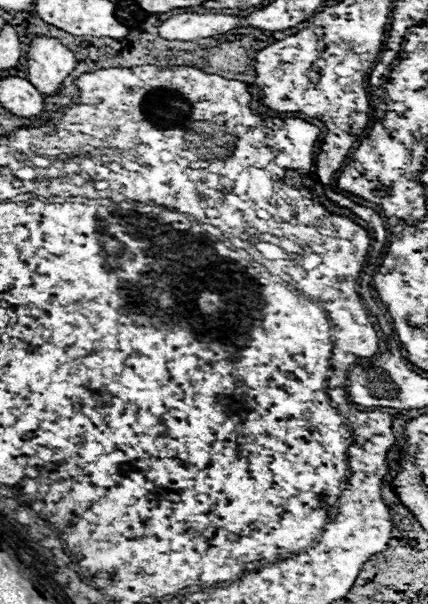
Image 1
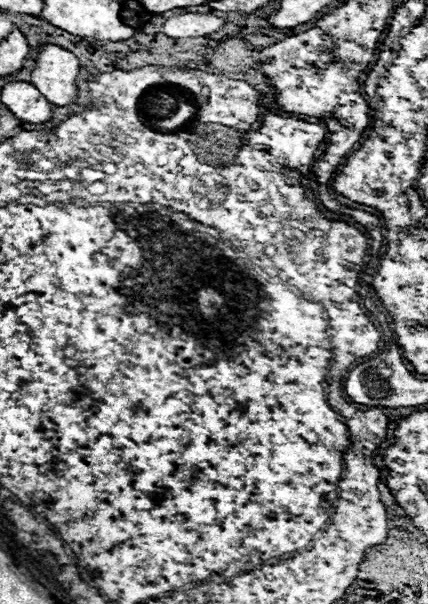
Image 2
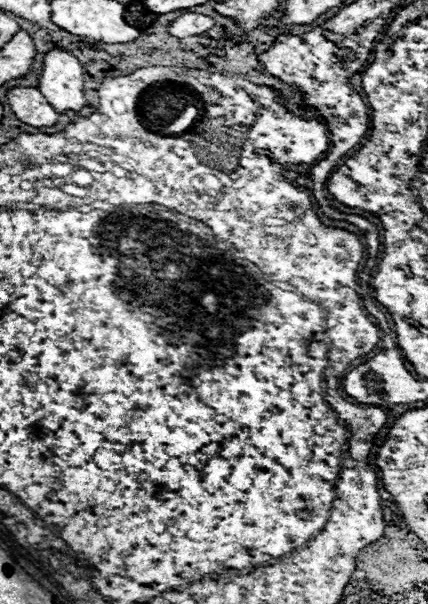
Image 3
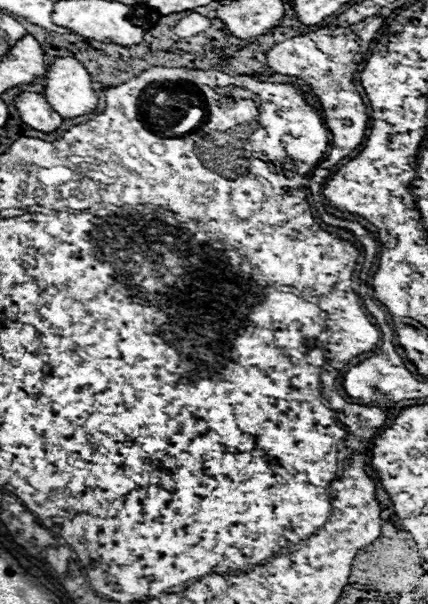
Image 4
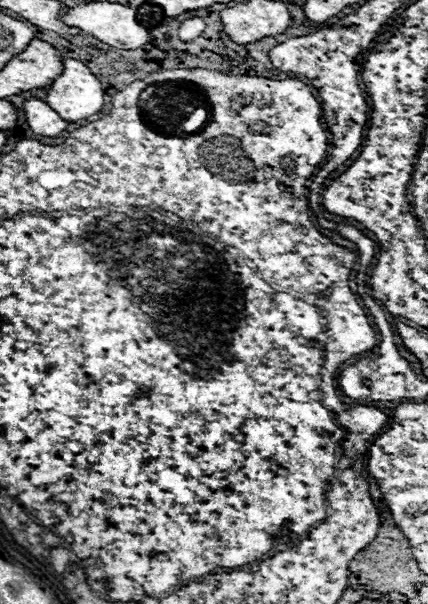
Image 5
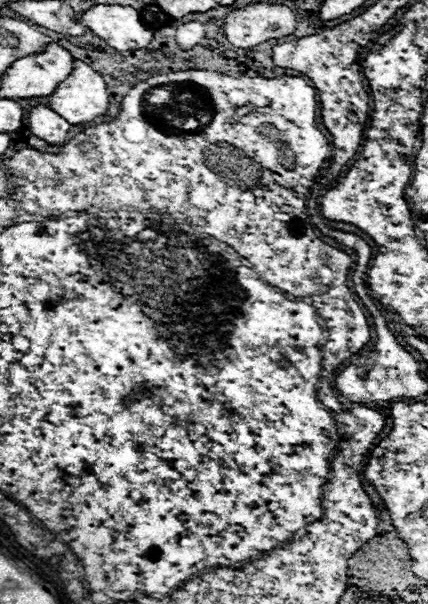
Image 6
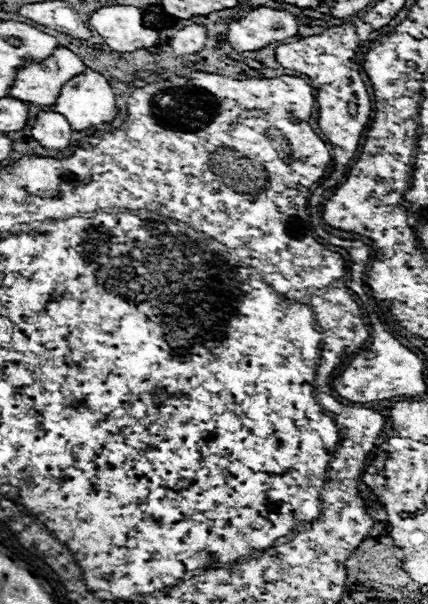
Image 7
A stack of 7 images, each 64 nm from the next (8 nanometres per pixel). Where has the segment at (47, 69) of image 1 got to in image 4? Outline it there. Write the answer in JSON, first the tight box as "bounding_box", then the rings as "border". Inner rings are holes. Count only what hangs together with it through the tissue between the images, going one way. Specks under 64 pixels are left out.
{"bounding_box":[44,58,98,118],"border":[[[56,58],[50,64],[44,80],[44,98],[62,118],[84,116],[98,106],[98,92],[76,58]]]}

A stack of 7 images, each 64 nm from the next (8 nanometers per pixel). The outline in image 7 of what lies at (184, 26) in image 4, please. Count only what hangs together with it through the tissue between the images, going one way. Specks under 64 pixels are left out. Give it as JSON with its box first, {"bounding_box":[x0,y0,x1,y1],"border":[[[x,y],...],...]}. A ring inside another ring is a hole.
{"bounding_box":[172,24,206,56],"border":[[[198,24],[186,26],[182,30],[176,32],[176,36],[172,38],[172,50],[176,56],[190,56],[196,54],[204,48],[206,44],[206,30],[200,28]]]}

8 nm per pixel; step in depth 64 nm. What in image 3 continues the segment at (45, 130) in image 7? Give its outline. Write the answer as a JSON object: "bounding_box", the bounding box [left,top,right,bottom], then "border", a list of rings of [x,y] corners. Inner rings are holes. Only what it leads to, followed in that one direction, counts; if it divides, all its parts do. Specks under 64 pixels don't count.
{"bounding_box":[8,86,58,128],"border":[[[16,86],[8,94],[8,104],[18,120],[24,124],[42,128],[54,126],[58,122],[58,112],[46,102],[38,88],[22,88]]]}

